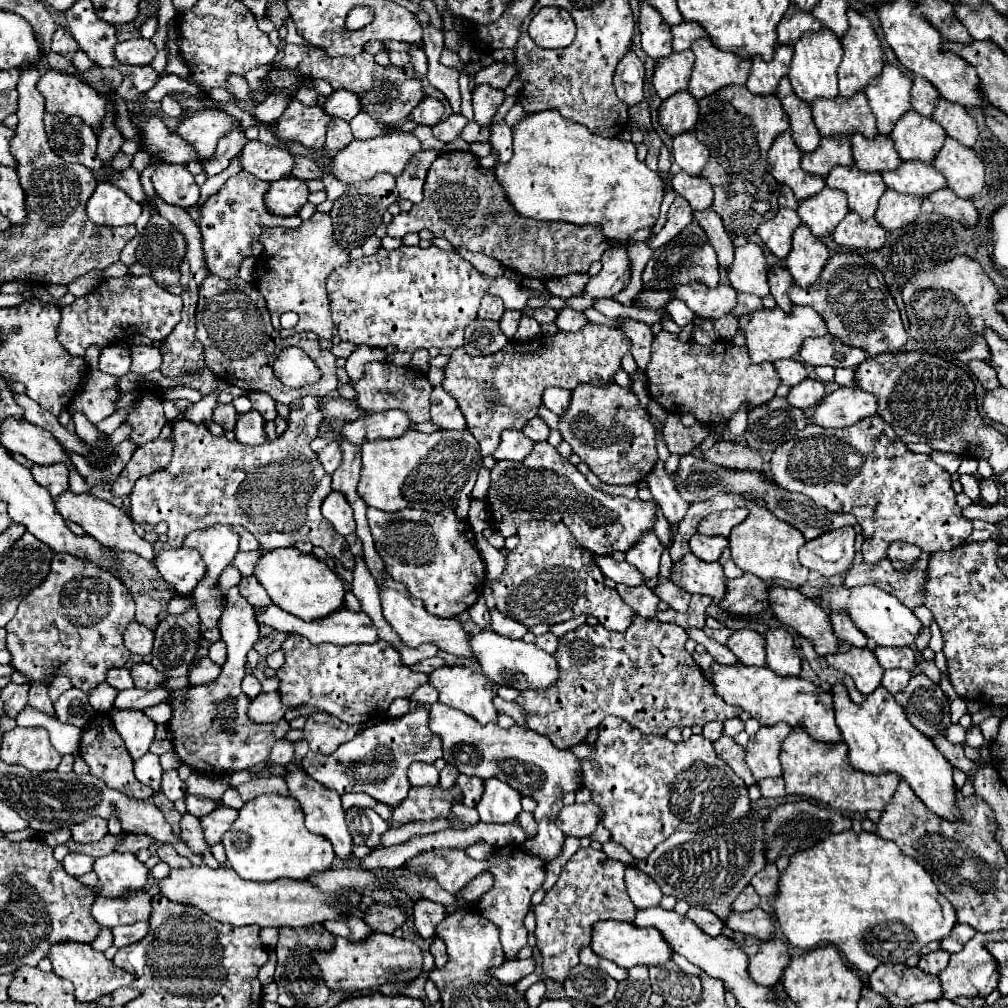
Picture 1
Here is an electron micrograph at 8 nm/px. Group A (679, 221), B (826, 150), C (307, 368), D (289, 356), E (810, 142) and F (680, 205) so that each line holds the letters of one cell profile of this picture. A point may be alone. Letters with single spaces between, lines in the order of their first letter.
A F
B
C D
E

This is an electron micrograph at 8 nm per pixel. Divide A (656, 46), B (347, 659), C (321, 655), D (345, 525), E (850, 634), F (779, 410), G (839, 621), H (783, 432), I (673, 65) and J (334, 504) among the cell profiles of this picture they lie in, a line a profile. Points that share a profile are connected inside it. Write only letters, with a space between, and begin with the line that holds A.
A
B C
D J
E G
F H
I

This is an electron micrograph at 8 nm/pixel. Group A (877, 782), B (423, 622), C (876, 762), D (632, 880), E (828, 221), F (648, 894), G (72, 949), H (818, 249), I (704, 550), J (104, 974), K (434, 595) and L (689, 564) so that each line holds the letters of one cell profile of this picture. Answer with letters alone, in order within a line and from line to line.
A
B
C
D F
E
G J
H
I
K
L

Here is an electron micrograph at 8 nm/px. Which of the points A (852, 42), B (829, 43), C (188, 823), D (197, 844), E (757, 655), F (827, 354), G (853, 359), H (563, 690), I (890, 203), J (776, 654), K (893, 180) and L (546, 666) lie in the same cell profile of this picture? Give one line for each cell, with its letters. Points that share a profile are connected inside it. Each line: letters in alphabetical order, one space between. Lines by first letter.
A
B
C D
E
F G
H
I
J
K
L

